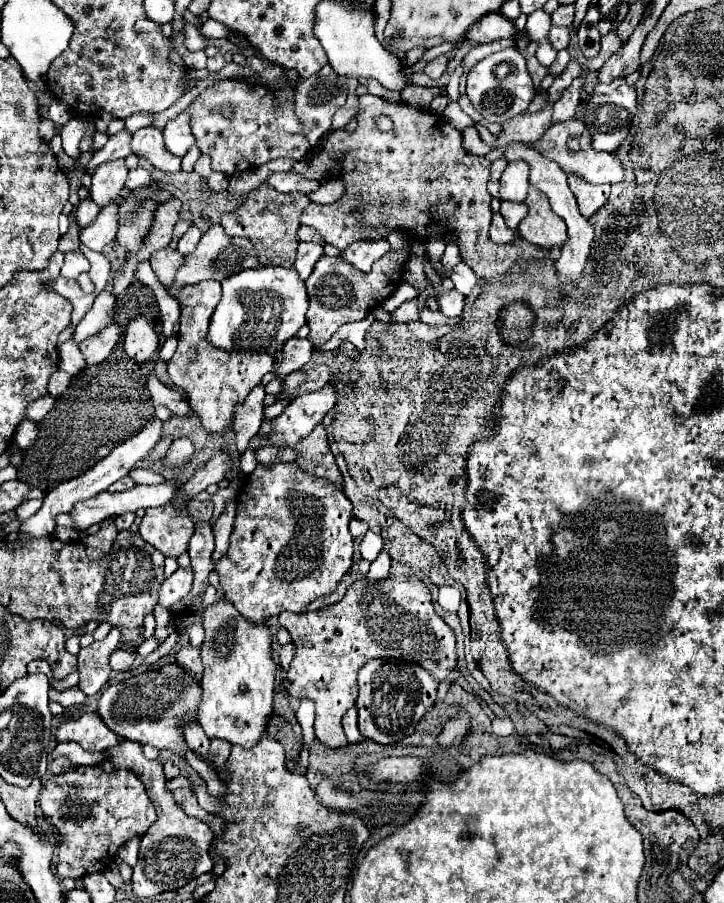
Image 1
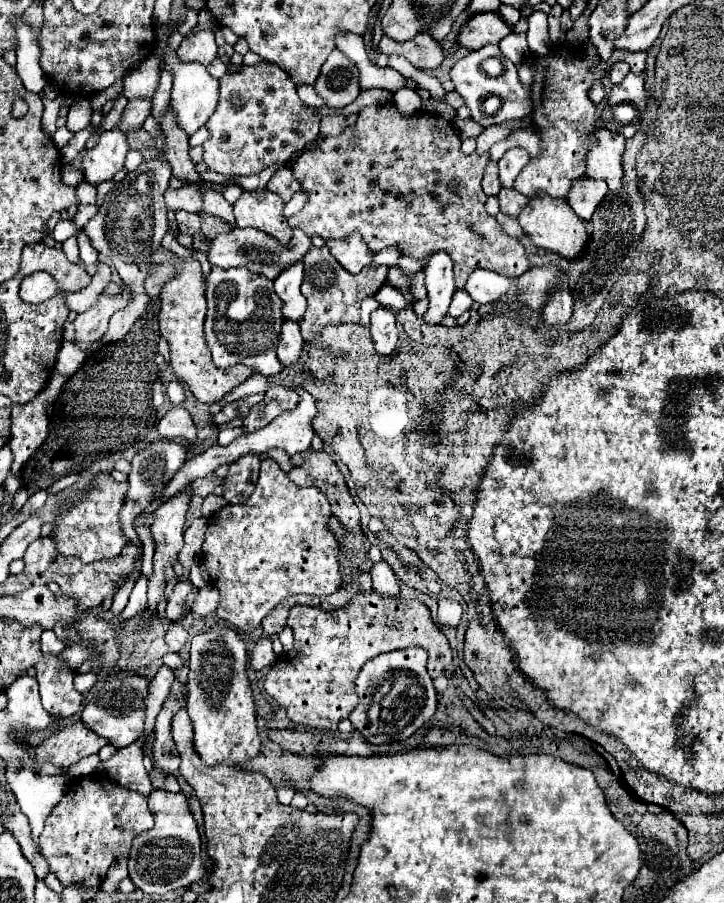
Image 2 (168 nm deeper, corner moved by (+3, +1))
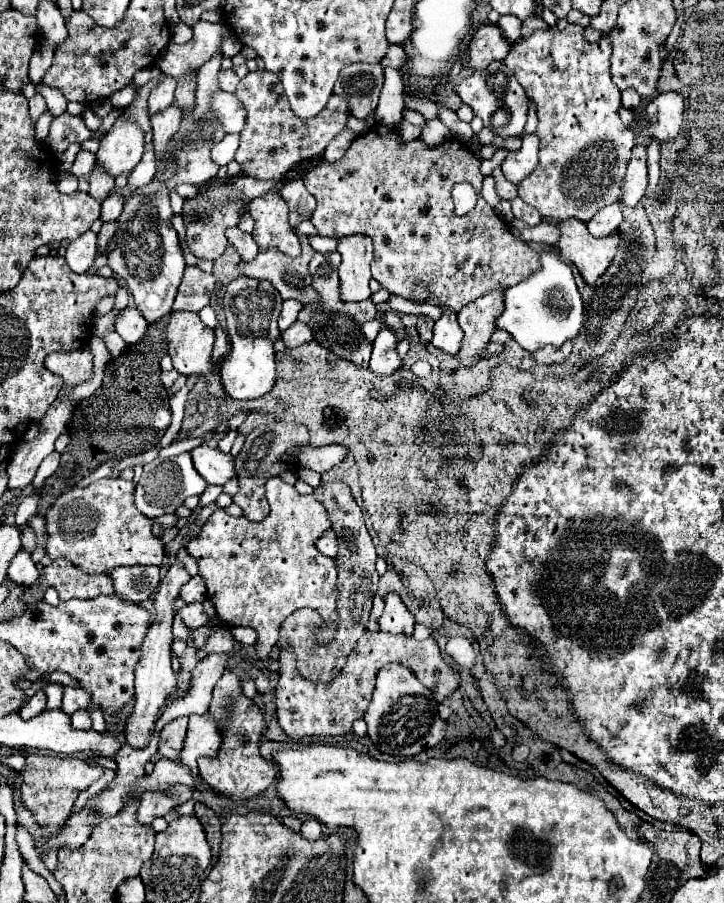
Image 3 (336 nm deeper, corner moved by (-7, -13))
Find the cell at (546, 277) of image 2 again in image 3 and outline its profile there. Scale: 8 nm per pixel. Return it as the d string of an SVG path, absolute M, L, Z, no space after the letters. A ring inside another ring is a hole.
M554 252L540 254L540 268L524 282L504 292L504 312L498 318L498 328L506 330L526 350L534 352L548 344L560 348L564 342L574 340L582 328L584 302L574 282L572 268L562 262Z

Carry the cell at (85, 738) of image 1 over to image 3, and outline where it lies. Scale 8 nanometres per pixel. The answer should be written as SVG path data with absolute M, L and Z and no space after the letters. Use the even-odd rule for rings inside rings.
M26 754L26 768L20 772L20 788L24 806L32 812L34 820L42 826L42 838L48 838L70 816L70 810L82 790L86 790L96 778L104 774L102 766L90 766L82 758L58 758Z

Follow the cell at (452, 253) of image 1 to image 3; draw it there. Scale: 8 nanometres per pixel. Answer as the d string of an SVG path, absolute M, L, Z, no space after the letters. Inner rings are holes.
M446 312L436 324L434 324L434 338L432 346L440 348L446 354L458 354L460 342L462 342L462 328L458 326L456 312Z

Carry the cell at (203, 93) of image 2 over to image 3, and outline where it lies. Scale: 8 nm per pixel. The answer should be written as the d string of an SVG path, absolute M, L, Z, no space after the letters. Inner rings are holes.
M222 90L216 92L212 98L212 110L216 112L226 132L242 132L242 126L246 122L246 108L234 94Z

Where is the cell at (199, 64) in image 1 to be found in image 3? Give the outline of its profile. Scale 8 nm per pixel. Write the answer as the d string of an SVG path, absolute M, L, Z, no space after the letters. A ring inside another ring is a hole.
M196 22L194 36L188 44L168 44L168 48L160 54L158 66L164 74L180 78L190 70L198 70L204 62L208 62L222 42L222 26L210 22Z

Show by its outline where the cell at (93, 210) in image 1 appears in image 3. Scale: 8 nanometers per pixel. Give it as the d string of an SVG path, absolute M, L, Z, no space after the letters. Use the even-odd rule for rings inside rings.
M96 164L92 174L90 174L90 190L88 190L88 194L94 196L98 202L102 202L110 188L114 188L114 178L110 178L110 174L106 174L106 170L102 170L102 166Z

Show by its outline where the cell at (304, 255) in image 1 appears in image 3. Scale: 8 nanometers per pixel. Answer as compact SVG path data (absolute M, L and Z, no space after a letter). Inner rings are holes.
M284 300L282 312L280 312L280 318L278 318L278 328L280 328L280 332L284 332L290 324L296 322L300 310L302 310L302 304L300 304L300 302L296 302L296 300Z

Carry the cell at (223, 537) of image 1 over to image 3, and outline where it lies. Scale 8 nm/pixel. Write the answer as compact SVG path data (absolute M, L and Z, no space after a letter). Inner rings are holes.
M270 420L266 424L260 424L258 428L254 428L248 436L246 442L240 450L240 454L236 456L236 474L238 474L238 486L240 492L234 496L234 502L244 510L244 516L248 520L262 520L268 514L268 502L264 496L264 484L268 478L280 476L282 472L290 470L294 467L294 450L300 446L308 446L310 438L308 438L308 430L306 426L298 424L298 422L278 422L278 420Z

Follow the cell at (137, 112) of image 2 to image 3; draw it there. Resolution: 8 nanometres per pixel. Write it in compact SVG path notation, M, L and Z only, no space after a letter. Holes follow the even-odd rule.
M164 76L158 82L158 86L150 92L150 100L148 100L150 114L156 114L156 112L164 110L166 106L170 106L174 100L174 90L176 90L176 80L170 76Z

